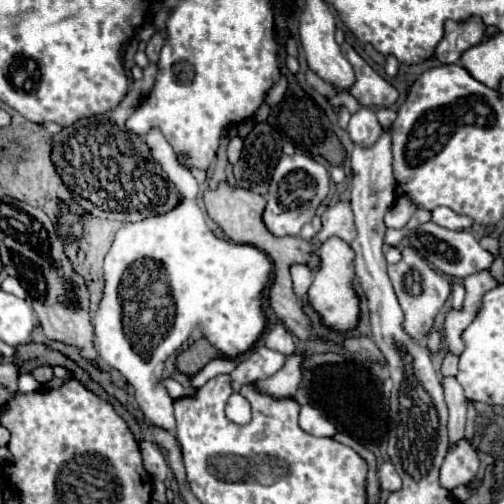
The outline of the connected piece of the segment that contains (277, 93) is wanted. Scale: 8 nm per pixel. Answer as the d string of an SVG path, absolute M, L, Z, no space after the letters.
M280 78L280 82L276 82L276 84L268 90L264 102L266 102L268 106L276 106L276 104L284 98L284 92L286 92L286 78Z

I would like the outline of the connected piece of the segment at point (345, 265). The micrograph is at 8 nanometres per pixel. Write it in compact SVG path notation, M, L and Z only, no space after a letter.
M328 238L320 250L320 268L308 290L308 304L320 316L322 324L334 332L350 332L360 322L360 296L352 284L354 280L354 250L340 238Z

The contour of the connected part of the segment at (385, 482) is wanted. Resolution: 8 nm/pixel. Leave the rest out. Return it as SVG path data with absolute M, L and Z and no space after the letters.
M390 460L380 466L378 478L380 478L382 490L390 490L390 492L392 492L392 490L400 490L400 486L402 486L402 480L400 480L400 476L398 476L398 472L394 470L394 464L392 464Z

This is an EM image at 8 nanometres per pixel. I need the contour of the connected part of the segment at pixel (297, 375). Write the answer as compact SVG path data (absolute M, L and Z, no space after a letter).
M294 352L294 354L286 356L284 368L280 372L276 372L272 378L258 380L256 388L274 398L294 396L298 390L298 384L302 380L302 354L304 352Z

